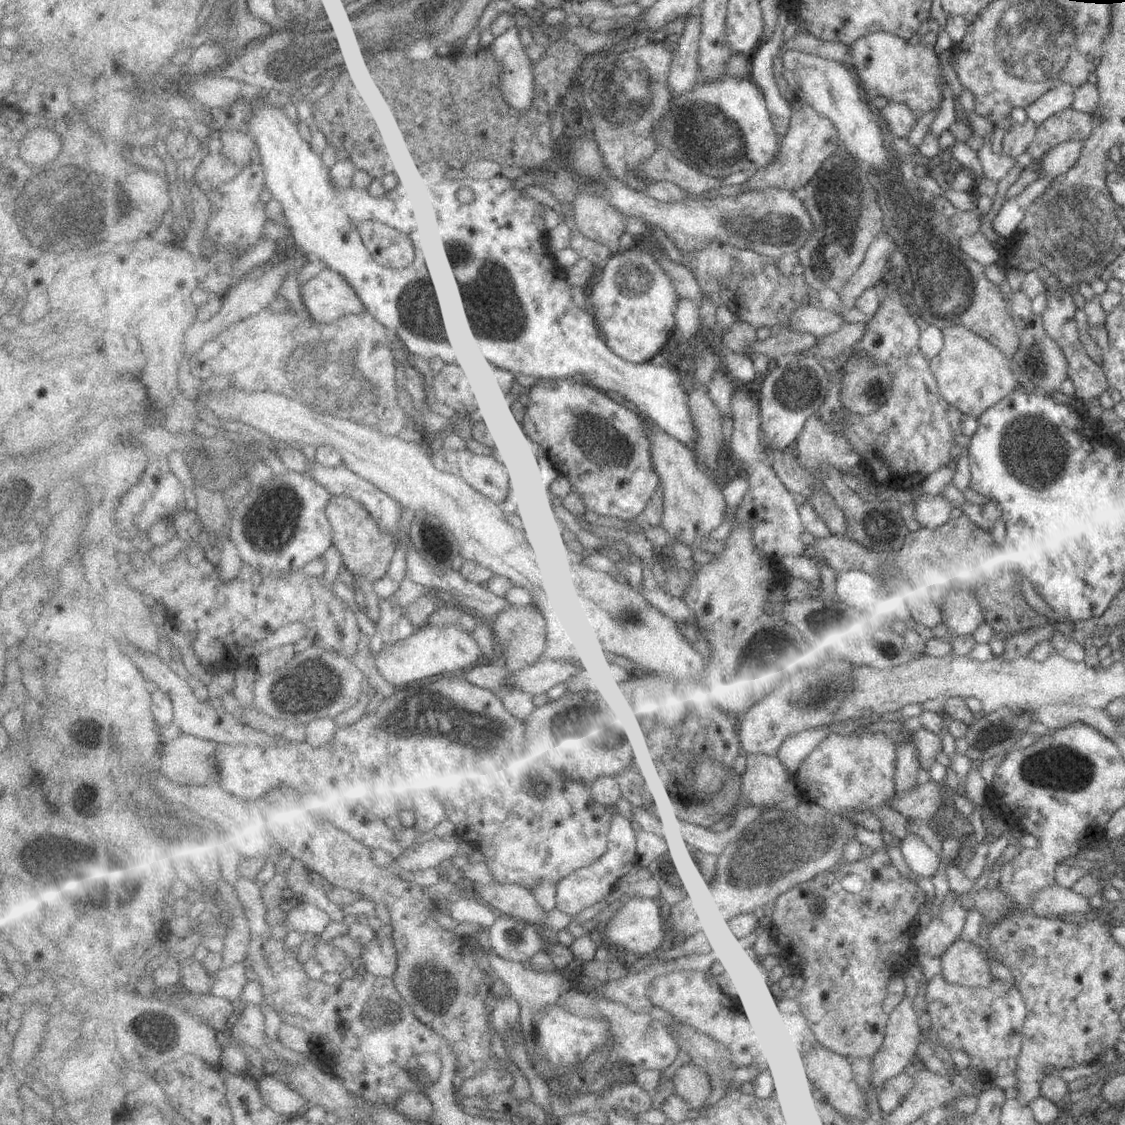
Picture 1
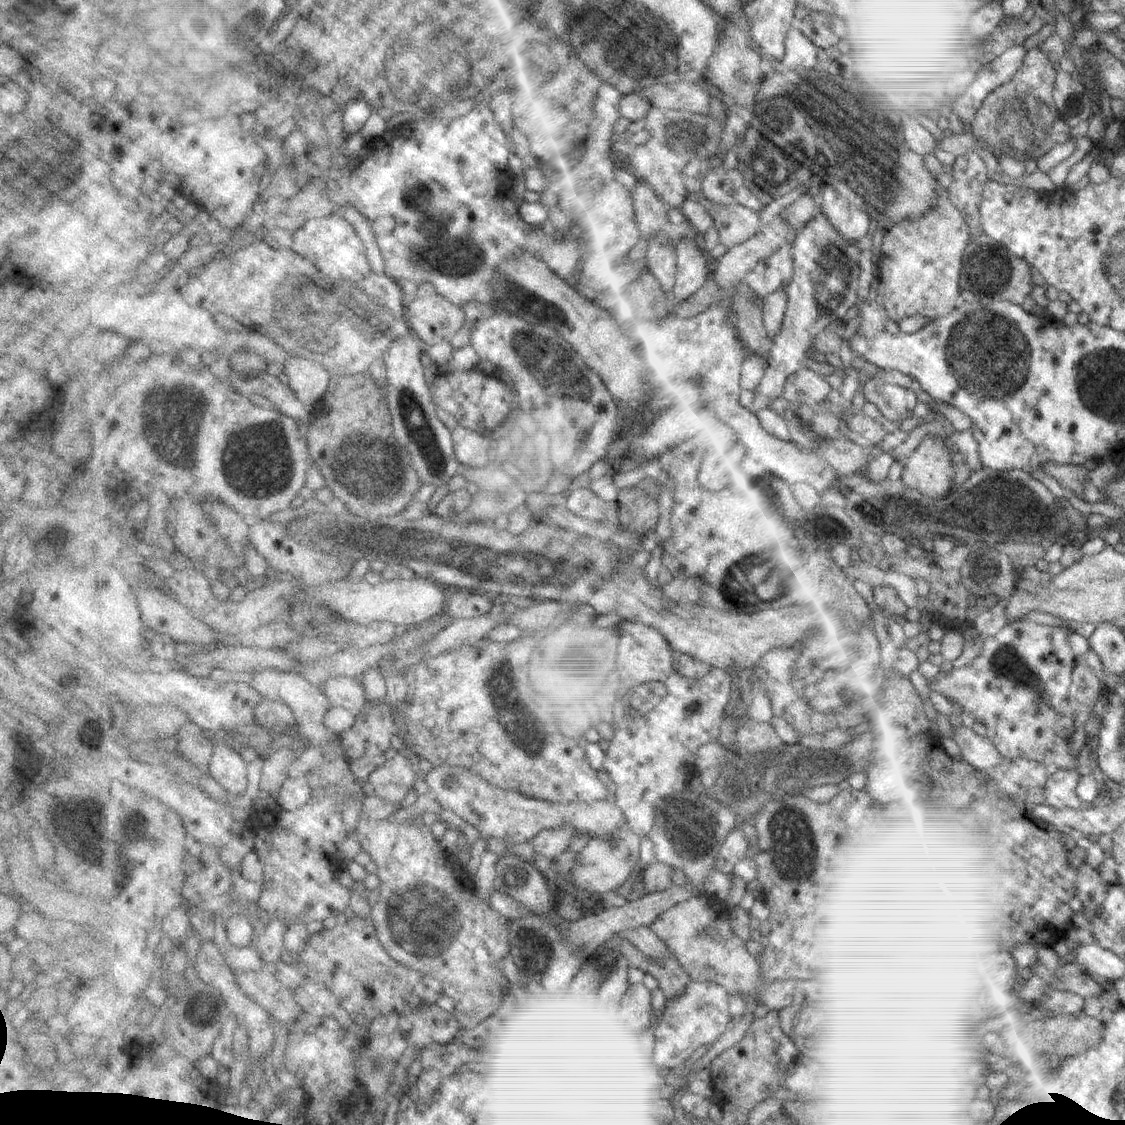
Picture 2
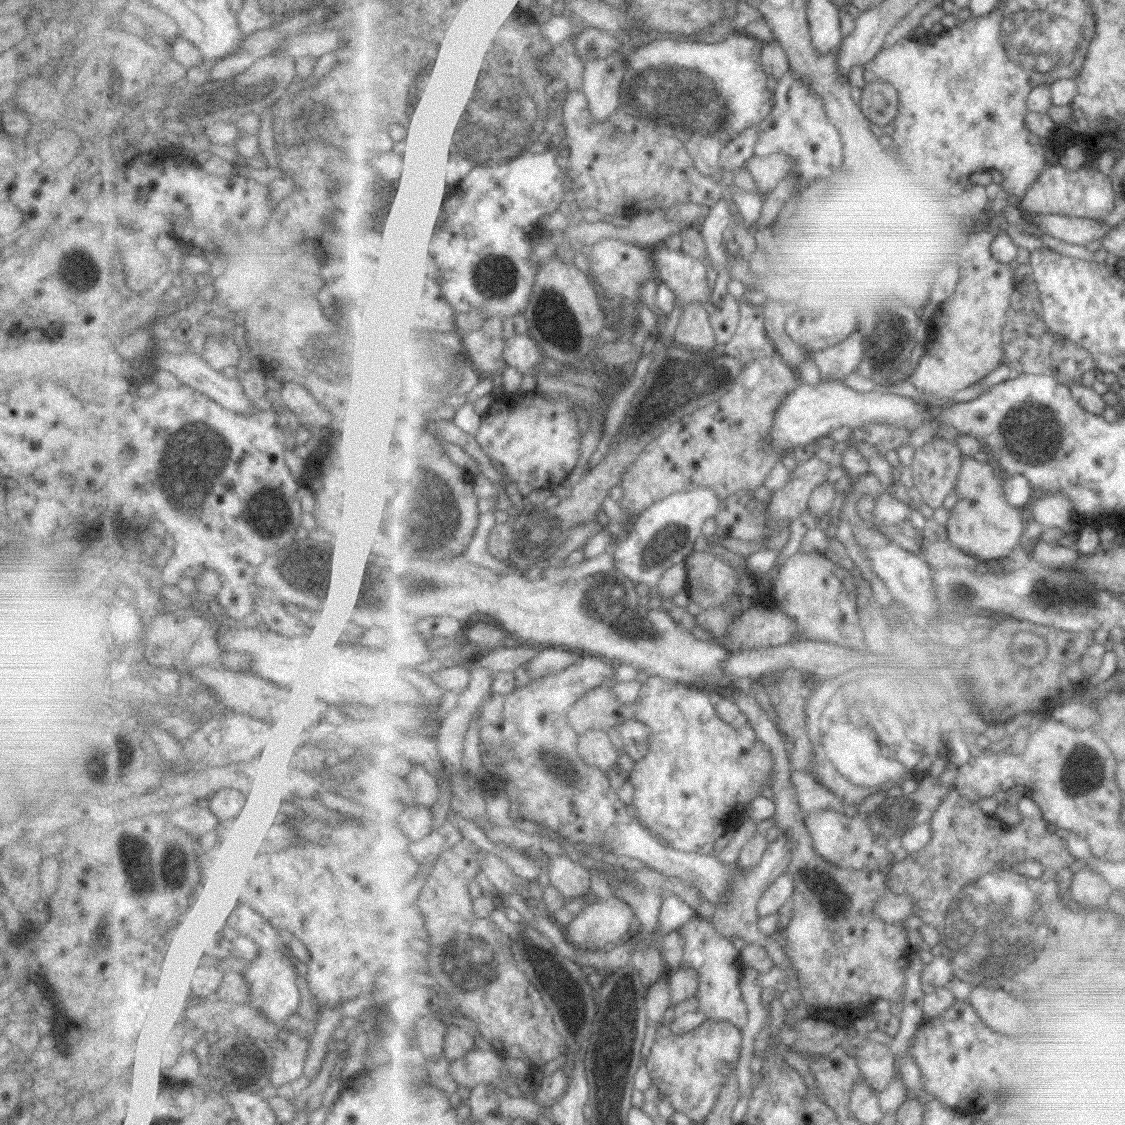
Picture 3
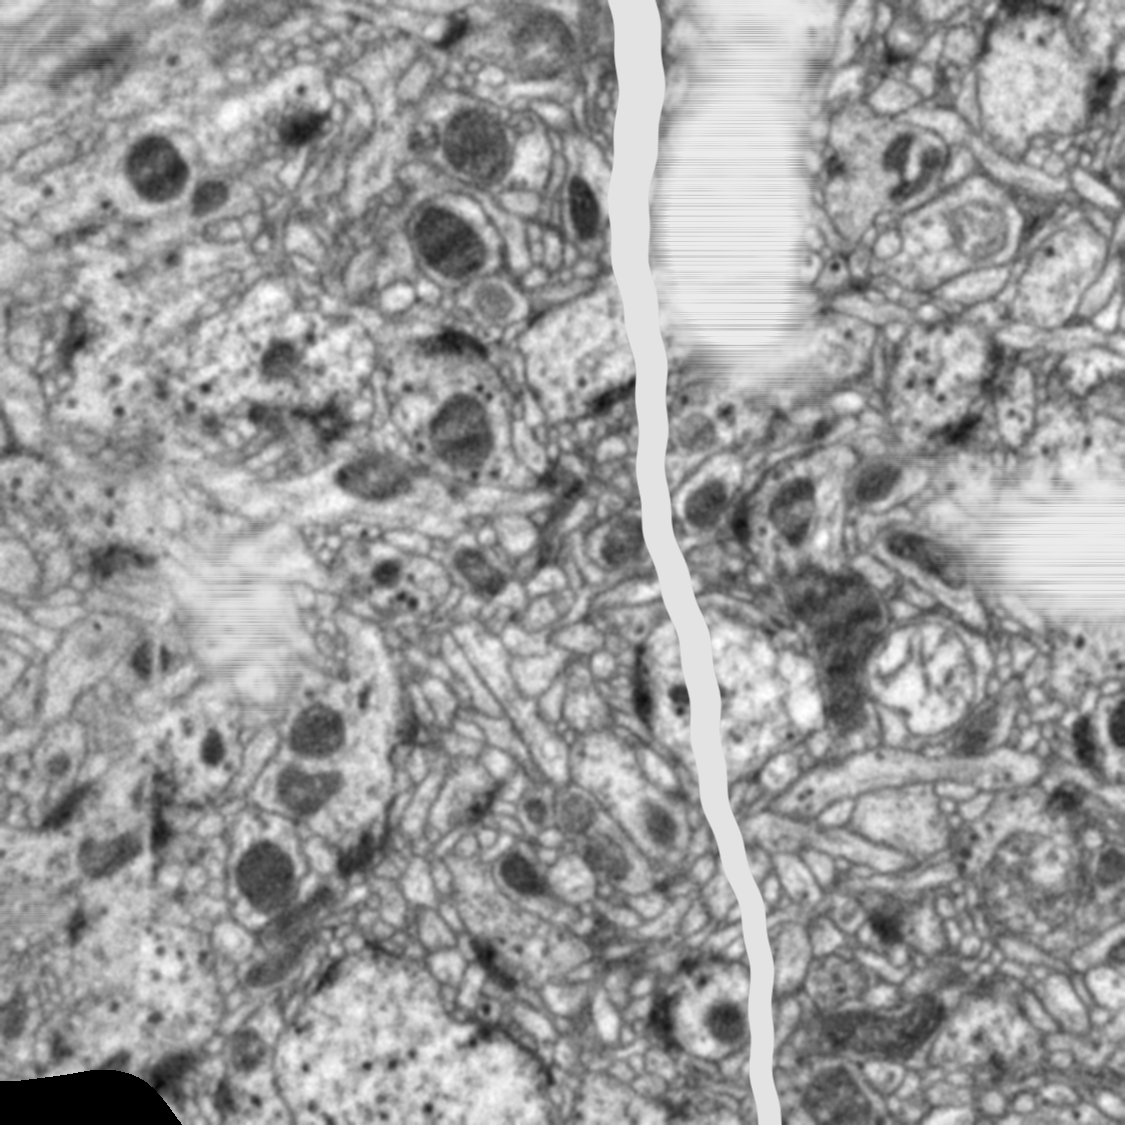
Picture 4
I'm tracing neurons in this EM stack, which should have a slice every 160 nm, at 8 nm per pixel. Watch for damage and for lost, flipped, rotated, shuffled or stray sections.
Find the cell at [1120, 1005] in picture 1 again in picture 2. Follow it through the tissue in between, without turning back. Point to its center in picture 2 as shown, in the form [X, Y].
[1017, 874]

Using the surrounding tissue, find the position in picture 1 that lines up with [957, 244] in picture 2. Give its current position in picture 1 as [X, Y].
[1012, 331]

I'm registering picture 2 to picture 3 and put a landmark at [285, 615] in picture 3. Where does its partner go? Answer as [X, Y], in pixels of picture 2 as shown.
[272, 562]

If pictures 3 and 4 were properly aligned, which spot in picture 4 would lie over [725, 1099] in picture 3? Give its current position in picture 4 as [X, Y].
[733, 1048]

